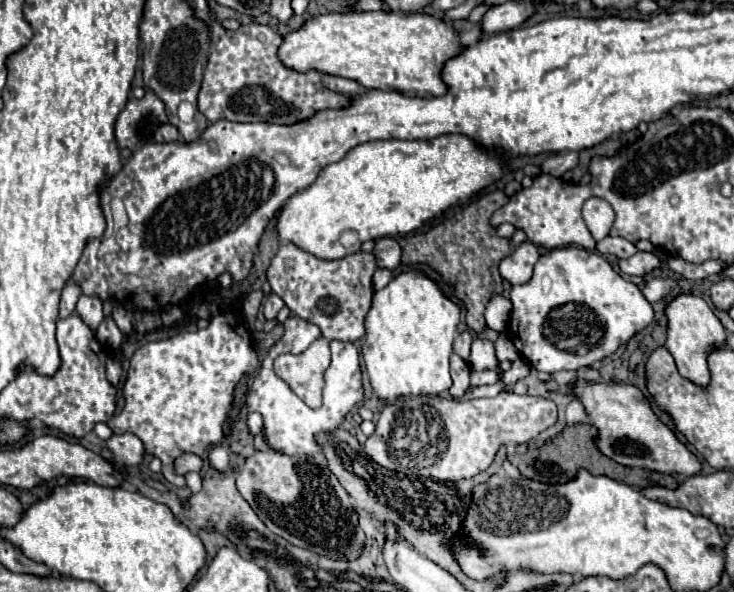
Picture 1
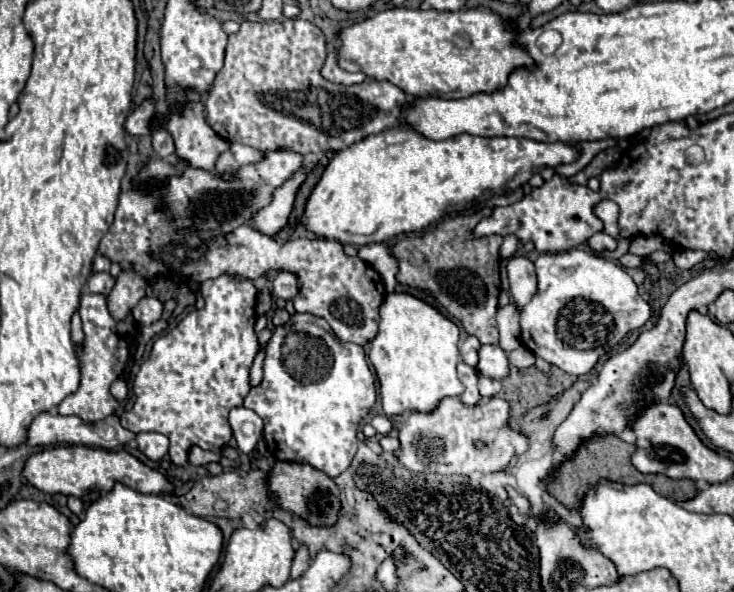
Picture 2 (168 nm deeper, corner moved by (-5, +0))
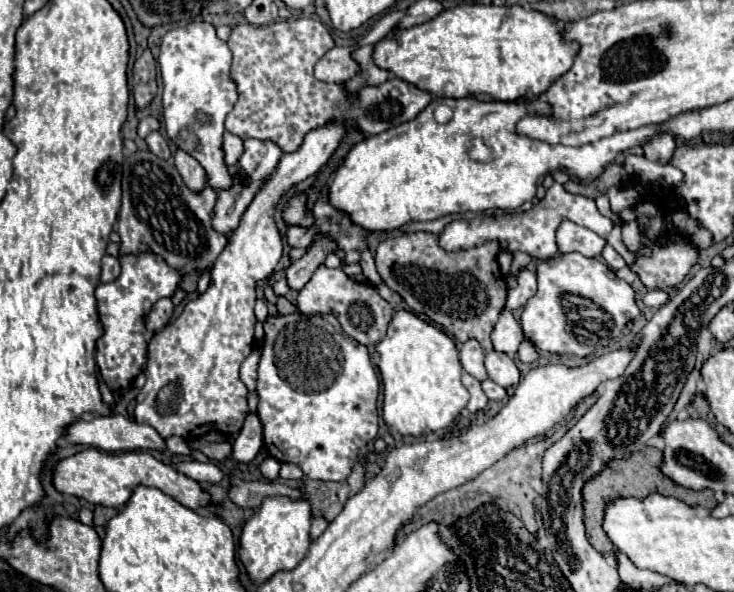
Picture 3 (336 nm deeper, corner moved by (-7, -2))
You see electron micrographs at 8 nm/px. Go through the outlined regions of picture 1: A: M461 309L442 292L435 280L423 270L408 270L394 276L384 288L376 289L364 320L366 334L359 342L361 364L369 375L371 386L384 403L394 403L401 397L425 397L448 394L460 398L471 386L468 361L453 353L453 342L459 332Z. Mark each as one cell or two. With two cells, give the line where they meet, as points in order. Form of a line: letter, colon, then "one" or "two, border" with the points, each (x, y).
A: two, border (452, 352), (449, 356), (451, 383), (447, 392)

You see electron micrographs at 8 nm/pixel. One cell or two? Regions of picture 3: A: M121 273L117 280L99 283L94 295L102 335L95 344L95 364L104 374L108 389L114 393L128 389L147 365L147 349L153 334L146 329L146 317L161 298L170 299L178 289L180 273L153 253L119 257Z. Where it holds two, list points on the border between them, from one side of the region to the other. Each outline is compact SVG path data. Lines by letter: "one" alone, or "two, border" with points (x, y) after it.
A: one

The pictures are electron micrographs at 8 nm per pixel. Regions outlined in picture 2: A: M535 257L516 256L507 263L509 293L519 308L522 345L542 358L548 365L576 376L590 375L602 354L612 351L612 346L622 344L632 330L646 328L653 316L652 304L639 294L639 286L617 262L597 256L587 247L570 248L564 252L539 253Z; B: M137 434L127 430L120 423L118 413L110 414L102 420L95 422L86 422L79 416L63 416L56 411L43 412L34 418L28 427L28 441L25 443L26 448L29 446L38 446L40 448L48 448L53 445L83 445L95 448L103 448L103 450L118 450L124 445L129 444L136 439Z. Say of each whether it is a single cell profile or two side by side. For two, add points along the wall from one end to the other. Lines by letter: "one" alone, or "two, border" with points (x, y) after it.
A: two, border (533, 260), (536, 290), (531, 298), (519, 309)
B: one

